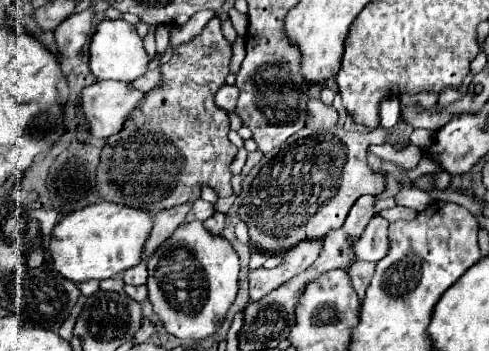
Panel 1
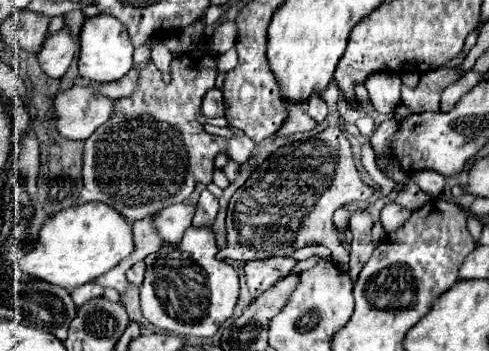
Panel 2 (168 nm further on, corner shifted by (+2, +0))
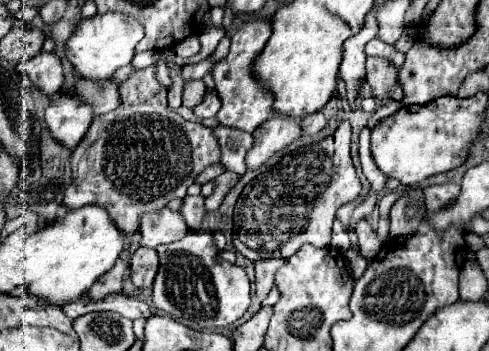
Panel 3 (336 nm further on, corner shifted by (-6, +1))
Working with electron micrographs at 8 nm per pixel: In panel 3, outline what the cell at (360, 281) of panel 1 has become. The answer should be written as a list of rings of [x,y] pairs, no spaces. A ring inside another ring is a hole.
[[[362,220],[362,222],[358,224],[358,228],[356,228],[356,234],[358,234],[358,244],[360,244],[362,254],[364,254],[368,260],[372,260],[372,258],[380,252],[380,248],[382,248],[382,244],[378,242],[376,232],[370,228],[370,224],[368,224],[366,220]]]

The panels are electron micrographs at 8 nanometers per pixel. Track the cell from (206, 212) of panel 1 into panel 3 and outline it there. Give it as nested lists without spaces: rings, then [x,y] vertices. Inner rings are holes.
[[[162,208],[140,216],[138,230],[140,230],[140,246],[156,248],[160,244],[170,244],[184,238],[188,232],[188,226],[180,216],[180,212]]]

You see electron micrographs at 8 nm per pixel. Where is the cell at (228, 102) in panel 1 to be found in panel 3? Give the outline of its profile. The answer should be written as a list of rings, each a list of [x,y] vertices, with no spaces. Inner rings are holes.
[[[206,92],[204,100],[194,108],[196,118],[214,118],[220,110],[220,98],[216,92]]]

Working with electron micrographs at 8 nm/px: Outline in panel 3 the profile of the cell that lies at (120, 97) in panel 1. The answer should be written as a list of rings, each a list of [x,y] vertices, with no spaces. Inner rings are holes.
[[[62,94],[54,98],[44,112],[44,120],[52,138],[70,150],[74,150],[88,132],[92,116],[92,108],[74,94]]]

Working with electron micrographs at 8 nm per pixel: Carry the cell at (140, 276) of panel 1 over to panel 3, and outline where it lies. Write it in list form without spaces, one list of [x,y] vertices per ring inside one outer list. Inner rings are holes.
[[[138,248],[130,258],[130,278],[138,288],[152,288],[158,272],[158,256],[152,248]]]

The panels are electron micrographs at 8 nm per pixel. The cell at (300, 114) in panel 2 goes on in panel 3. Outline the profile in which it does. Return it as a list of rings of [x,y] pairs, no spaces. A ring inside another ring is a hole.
[[[274,116],[260,124],[256,128],[254,136],[254,146],[246,154],[246,170],[250,172],[252,168],[260,168],[260,164],[266,164],[270,156],[274,156],[278,150],[286,148],[292,144],[298,136],[302,134],[296,118],[290,116]]]

